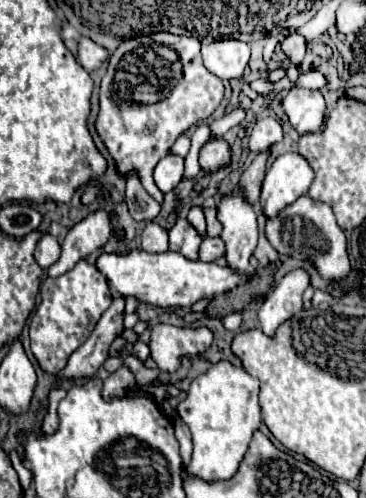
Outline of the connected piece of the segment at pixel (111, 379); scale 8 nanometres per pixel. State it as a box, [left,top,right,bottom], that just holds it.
[104,367,136,397]

